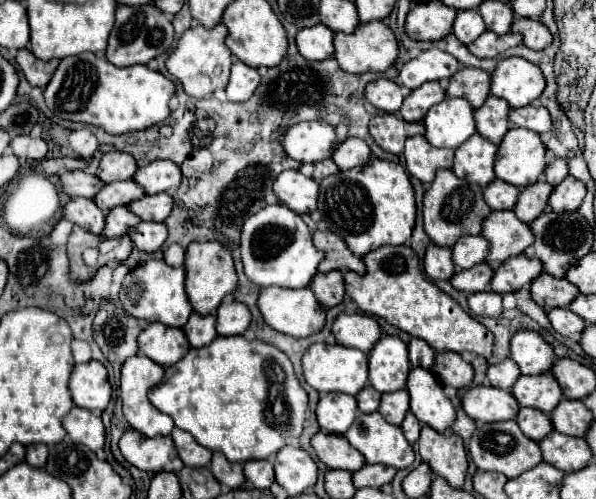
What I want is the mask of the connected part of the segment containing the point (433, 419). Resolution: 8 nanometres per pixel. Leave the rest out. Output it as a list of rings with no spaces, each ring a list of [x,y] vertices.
[[[412,368],[406,378],[406,390],[410,394],[410,412],[422,424],[438,432],[446,432],[452,426],[456,420],[454,406],[430,370]]]

